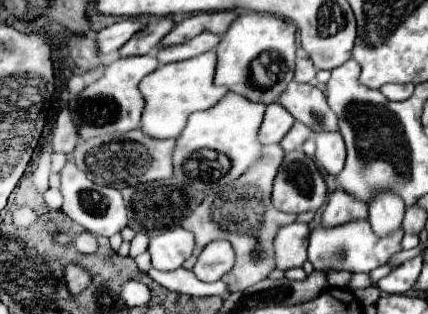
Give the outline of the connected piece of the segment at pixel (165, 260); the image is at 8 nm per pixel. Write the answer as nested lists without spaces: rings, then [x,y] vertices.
[[[182,227],[164,231],[150,239],[148,253],[154,269],[176,269],[180,267],[194,249],[194,235]]]

